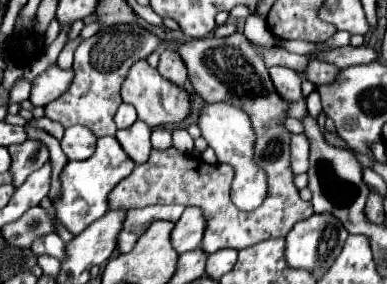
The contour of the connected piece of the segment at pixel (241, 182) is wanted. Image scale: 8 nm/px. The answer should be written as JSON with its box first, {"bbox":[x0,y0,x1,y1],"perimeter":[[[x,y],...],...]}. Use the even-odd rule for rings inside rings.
{"bbox":[199,104,267,210],"perimeter":[[[207,104],[199,116],[199,128],[207,144],[215,150],[217,160],[221,164],[229,164],[235,170],[235,178],[231,184],[231,200],[239,210],[255,210],[261,206],[267,194],[267,174],[253,160],[255,134],[251,126],[251,118],[237,106],[231,104]]]}

